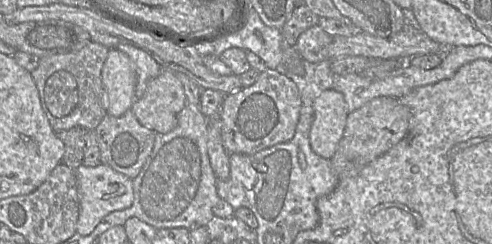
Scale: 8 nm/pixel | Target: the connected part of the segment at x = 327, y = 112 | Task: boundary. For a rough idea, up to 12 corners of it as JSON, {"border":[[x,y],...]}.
{"border":[[342,93],[313,102],[311,149],[335,154],[348,116]]}

